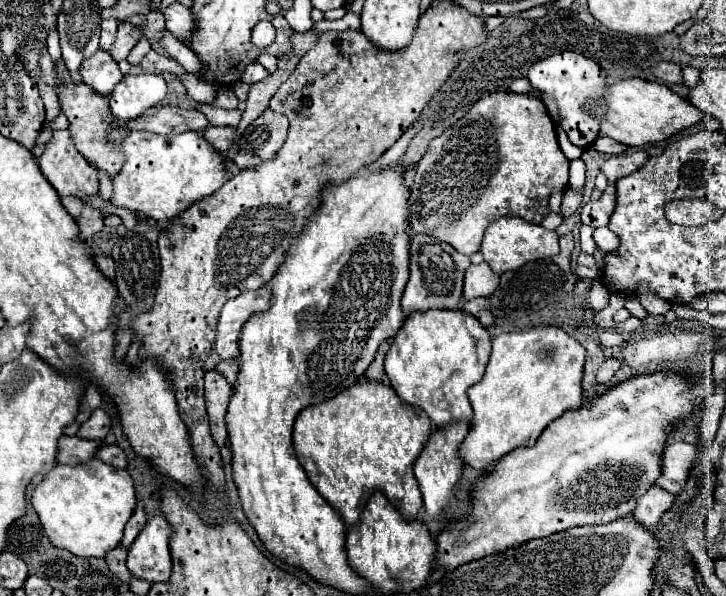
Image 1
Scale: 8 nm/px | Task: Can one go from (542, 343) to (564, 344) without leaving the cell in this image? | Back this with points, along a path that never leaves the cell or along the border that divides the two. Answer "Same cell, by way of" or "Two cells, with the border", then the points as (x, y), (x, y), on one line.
Same cell, by way of (553, 339)

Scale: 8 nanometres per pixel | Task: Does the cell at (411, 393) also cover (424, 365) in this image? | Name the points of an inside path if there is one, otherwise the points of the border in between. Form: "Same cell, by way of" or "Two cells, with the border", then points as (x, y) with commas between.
Same cell, by way of (410, 392)

